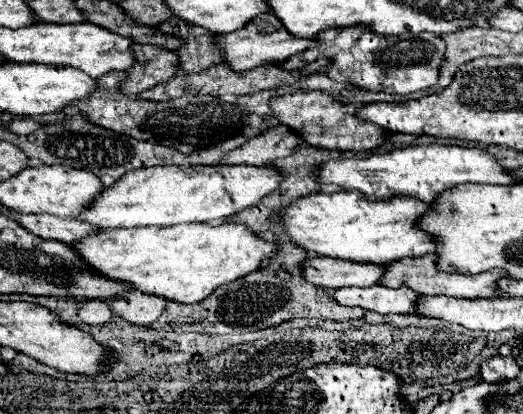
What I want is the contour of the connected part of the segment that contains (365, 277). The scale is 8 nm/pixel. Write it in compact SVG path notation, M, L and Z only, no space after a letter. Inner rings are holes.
M316 256L306 260L304 278L322 288L344 288L344 286L374 286L380 284L386 268L378 264L358 264L350 260L334 260L328 256Z

